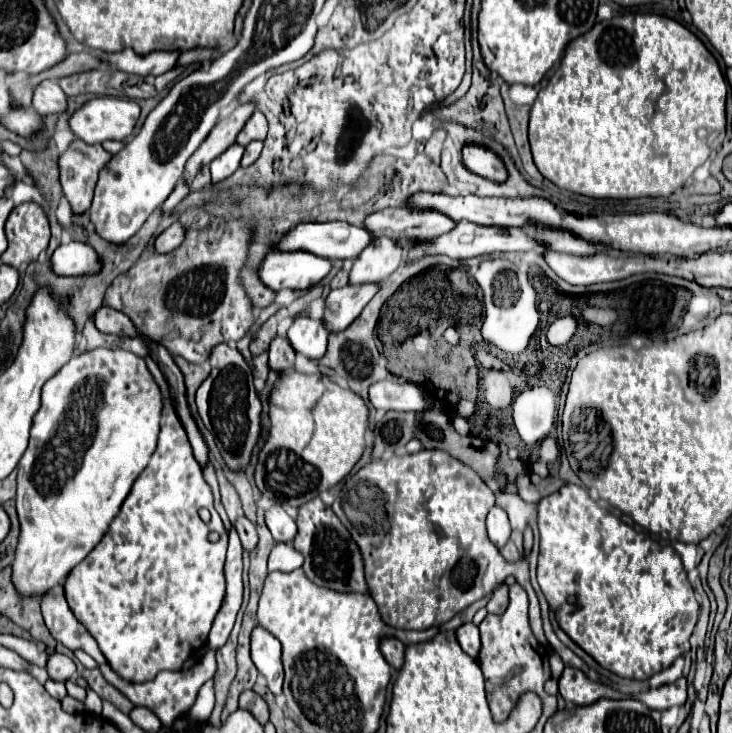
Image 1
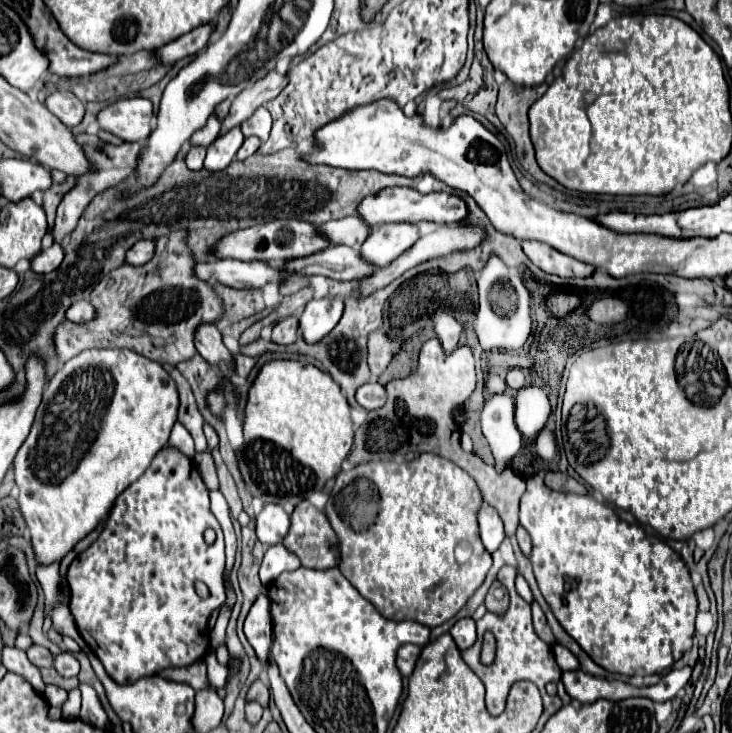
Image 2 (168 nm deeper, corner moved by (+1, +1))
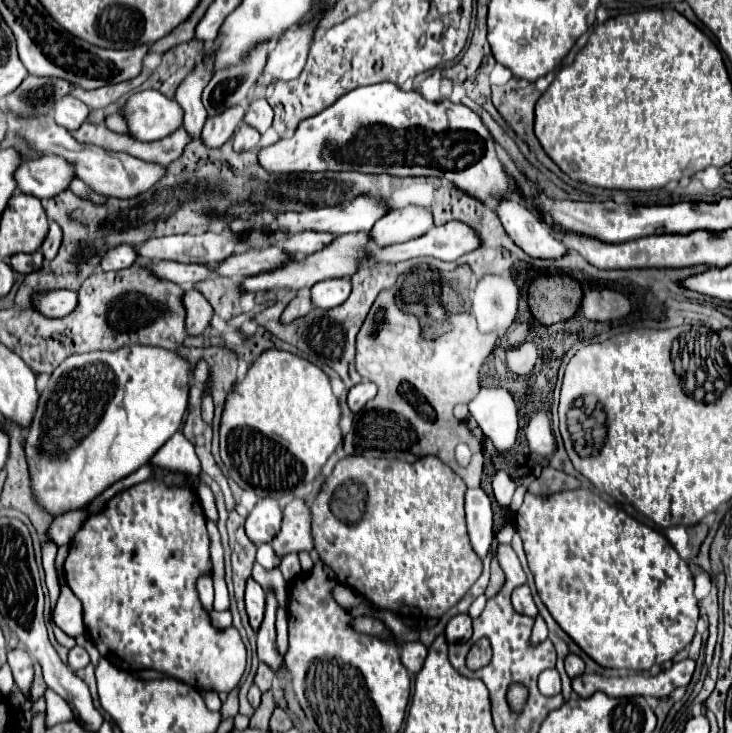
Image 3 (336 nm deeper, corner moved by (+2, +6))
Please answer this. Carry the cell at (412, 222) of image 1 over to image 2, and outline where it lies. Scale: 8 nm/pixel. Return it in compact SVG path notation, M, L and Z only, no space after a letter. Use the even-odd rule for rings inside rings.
M359 215L345 217L339 221L331 221L327 225L319 225L319 231L337 245L349 245L353 249L359 249L361 243L369 237L371 227L361 221Z

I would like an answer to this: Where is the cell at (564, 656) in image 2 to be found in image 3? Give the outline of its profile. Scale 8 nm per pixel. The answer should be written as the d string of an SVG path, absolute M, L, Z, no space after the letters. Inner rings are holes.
M568 654L568 658L566 658L566 672L568 672L570 678L580 676L580 674L584 672L584 662L582 662L582 658L576 656L576 654Z

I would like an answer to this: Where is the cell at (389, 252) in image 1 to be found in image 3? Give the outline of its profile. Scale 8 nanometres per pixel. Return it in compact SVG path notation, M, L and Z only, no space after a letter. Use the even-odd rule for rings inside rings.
M404 206L386 212L370 230L372 242L378 246L392 246L398 242L408 242L426 234L434 226L432 212L422 206Z

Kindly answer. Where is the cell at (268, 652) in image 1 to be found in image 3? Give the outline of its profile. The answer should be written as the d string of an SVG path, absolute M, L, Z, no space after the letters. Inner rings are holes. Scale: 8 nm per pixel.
M248 578L246 582L246 612L250 616L250 626L256 630L256 626L260 626L260 618L264 618L264 590L262 586Z

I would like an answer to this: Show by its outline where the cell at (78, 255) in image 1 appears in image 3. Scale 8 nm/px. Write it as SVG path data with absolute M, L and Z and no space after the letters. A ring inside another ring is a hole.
M34 252L34 254L14 254L10 258L10 266L20 272L20 274L30 274L34 270L38 270L42 266L42 254Z

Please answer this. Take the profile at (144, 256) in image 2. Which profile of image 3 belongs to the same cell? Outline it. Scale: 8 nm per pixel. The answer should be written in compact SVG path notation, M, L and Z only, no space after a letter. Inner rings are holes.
M122 244L122 246L116 246L116 248L108 250L108 252L100 258L100 268L102 268L104 272L122 270L122 268L132 266L134 260L136 260L136 254L132 254L132 246Z

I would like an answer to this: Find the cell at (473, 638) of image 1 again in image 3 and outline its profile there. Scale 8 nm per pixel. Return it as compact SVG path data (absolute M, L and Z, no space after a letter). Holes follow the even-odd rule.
M458 614L454 616L444 632L448 644L456 644L456 642L466 642L472 636L472 618L468 614Z

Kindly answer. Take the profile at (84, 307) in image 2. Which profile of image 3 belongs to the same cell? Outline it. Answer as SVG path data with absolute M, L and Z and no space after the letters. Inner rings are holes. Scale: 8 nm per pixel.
M48 290L32 294L32 306L46 318L62 318L76 308L76 292L72 290Z

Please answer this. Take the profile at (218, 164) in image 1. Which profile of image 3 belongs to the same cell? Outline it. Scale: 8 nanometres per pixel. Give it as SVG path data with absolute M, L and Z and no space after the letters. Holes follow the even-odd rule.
M230 106L228 110L208 116L206 124L202 128L202 140L206 146L222 146L238 128L238 124L244 118L244 108L242 106Z

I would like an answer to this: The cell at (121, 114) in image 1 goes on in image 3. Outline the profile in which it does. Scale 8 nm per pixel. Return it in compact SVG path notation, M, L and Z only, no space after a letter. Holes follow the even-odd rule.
M144 90L128 100L124 114L134 138L154 142L174 134L182 126L184 110L168 96L156 90Z

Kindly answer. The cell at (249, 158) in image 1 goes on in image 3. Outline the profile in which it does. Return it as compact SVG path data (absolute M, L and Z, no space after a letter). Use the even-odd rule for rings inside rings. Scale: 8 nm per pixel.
M240 124L238 130L234 132L234 150L236 152L242 152L242 150L250 150L250 148L256 148L258 146L258 140L260 140L260 132L248 124Z

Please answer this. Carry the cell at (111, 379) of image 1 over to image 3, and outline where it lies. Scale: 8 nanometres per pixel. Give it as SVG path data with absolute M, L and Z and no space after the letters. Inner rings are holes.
M124 346L120 350L110 350L110 352L88 352L88 354L76 354L72 358L66 358L50 376L48 386L44 388L44 392L40 394L40 402L38 402L38 410L34 414L34 422L28 430L26 436L26 460L28 460L28 470L30 470L30 478L32 478L32 488L34 488L34 496L40 502L40 506L44 510L48 510L52 516L58 516L62 512L68 510L76 510L82 508L86 504L90 504L98 494L102 494L110 484L114 484L116 480L136 472L140 466L148 464L150 458L158 452L158 448L170 440L176 430L182 424L182 414L186 410L188 404L188 382L190 382L190 368L192 364L182 358L176 350L166 350L160 346Z

